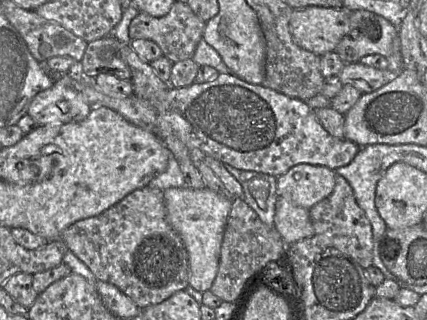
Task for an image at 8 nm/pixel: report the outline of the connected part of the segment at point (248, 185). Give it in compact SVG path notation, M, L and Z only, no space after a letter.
M224 164L225 169L241 184L242 200L258 215L260 220L273 226L277 200L277 177L261 172L236 169Z

